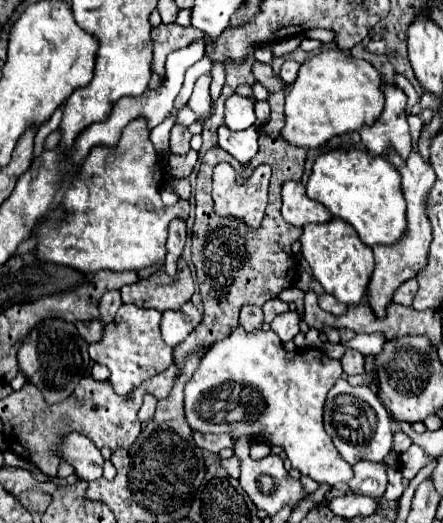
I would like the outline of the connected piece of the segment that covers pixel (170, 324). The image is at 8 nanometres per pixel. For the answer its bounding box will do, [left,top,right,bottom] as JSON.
[161,302,201,348]

